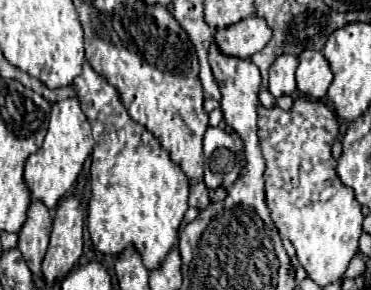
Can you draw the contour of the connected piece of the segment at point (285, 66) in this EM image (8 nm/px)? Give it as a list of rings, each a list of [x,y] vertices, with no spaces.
[[[279,54],[269,68],[269,92],[277,98],[295,92],[295,68],[299,58],[295,54]]]

